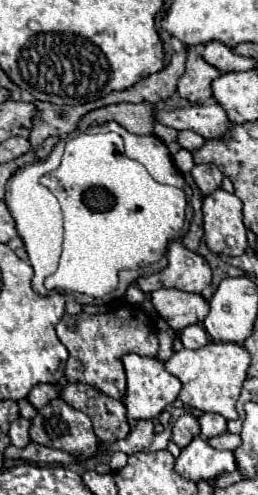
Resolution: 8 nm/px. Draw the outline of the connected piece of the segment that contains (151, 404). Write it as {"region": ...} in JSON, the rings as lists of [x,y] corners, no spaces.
{"region":[[[126,354],[126,356],[122,356],[122,364],[126,370],[126,378],[128,378],[128,388],[126,388],[126,396],[124,396],[124,406],[128,412],[128,418],[134,418],[134,420],[156,418],[168,404],[172,404],[178,398],[182,382],[176,376],[172,376],[170,372],[166,372],[166,364],[162,360],[158,360],[156,356]]]}

